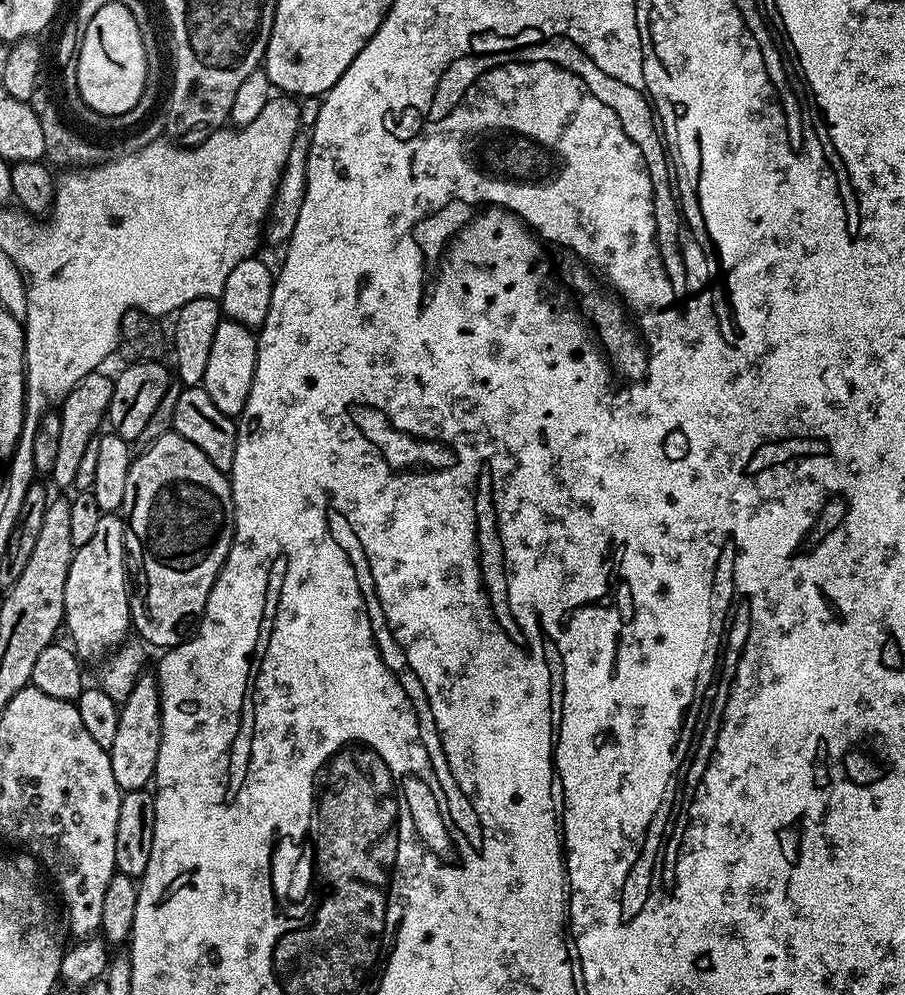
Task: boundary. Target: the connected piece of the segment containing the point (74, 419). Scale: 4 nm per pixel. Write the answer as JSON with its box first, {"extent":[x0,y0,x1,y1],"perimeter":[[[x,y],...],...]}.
{"extent":[51,370,113,489],"perimeter":[[[97,370],[86,378],[77,380],[74,387],[68,391],[67,396],[63,397],[58,408],[62,422],[62,435],[58,441],[58,455],[54,458],[51,483],[56,483],[60,488],[71,489],[73,487],[74,474],[78,474],[80,460],[86,455],[86,446],[93,444],[101,431],[99,428],[105,427],[113,383],[111,375],[108,377],[104,370]]]}

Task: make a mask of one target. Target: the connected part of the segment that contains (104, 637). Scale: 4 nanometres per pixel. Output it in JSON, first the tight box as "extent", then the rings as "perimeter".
{"extent":[63,514,130,662],"perimeter":[[[101,514],[90,542],[73,551],[70,574],[66,574],[63,627],[66,632],[68,628],[69,634],[72,635],[71,643],[84,662],[96,659],[99,661],[109,649],[119,645],[127,637],[124,636],[127,632],[130,632],[130,572],[126,567],[124,551],[124,521],[119,515]]]}

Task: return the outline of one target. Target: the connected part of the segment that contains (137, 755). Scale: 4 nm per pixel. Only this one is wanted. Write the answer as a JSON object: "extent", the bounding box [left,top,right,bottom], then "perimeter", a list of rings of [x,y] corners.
{"extent":[108,674,162,793],"perimeter":[[[145,674],[134,682],[134,690],[119,705],[118,731],[114,737],[114,746],[108,749],[110,770],[114,770],[114,782],[118,782],[121,793],[139,792],[153,783],[158,762],[158,746],[162,746],[162,718],[160,717],[160,687],[156,685],[156,677]]]}

